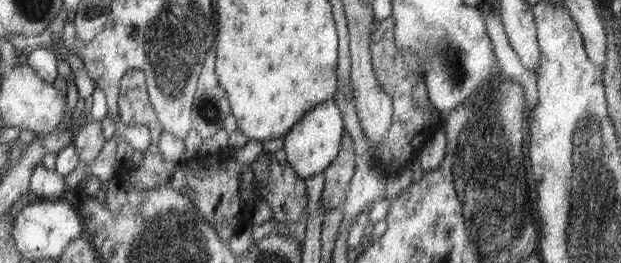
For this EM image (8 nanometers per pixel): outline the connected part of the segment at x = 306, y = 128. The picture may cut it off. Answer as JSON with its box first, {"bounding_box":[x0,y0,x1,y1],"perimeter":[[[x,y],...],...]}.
{"bounding_box":[283,98,345,179],"perimeter":[[[332,98],[331,101],[321,102],[309,114],[306,114],[284,137],[283,150],[285,150],[287,163],[301,179],[309,179],[322,173],[333,164],[335,157],[341,152],[345,120],[342,111]]]}

